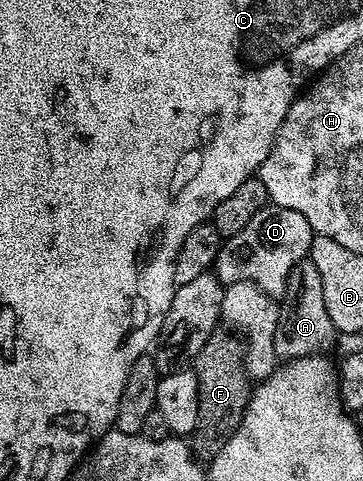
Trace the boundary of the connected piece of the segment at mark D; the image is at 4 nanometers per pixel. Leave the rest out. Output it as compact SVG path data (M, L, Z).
M275 206L263 208L258 210L258 214L254 214L254 218L250 218L243 230L238 230L238 234L227 237L221 243L220 252L216 255L214 274L225 286L249 280L267 296L283 297L290 270L294 270L296 263L308 256L313 235L310 222L306 222L306 218L298 214L298 210Z

